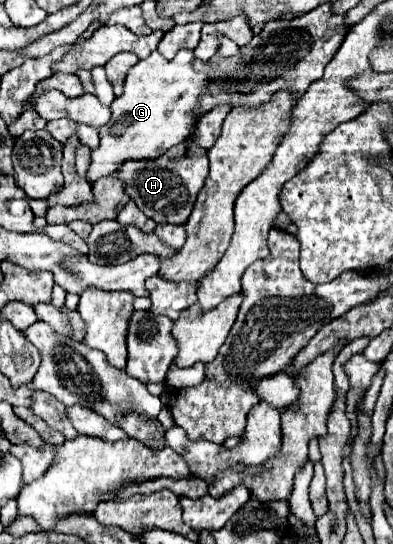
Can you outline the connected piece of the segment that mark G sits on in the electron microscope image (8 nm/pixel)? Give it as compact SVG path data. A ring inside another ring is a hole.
M181 48L173 60L165 60L157 50L149 58L139 60L125 78L123 94L111 104L111 120L99 130L101 144L91 152L93 160L87 180L95 182L113 174L125 160L157 158L183 142L201 118L201 90L207 90L211 82L209 70L197 72L193 68L191 48Z

